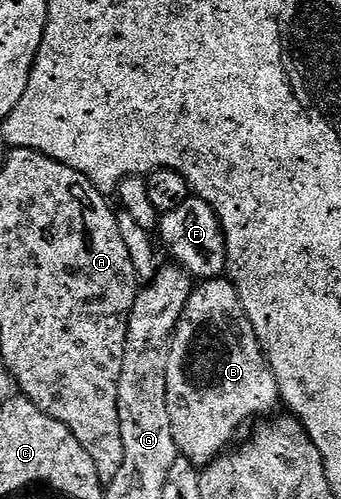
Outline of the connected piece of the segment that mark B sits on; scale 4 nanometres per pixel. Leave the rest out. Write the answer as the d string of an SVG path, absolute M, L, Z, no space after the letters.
M225 277L203 281L195 285L194 291L190 293L170 343L166 399L168 416L172 420L172 436L178 445L179 455L199 468L208 465L219 454L229 451L235 441L233 438L245 422L253 423L263 416L273 415L277 411L274 409L280 406L276 376L262 355L252 324L246 319L238 299L238 289Z

